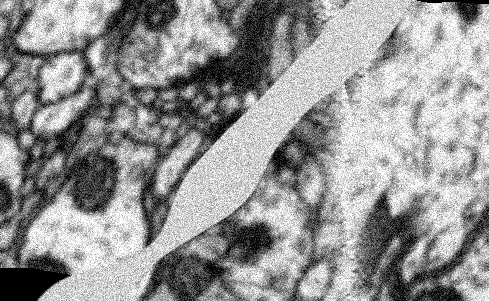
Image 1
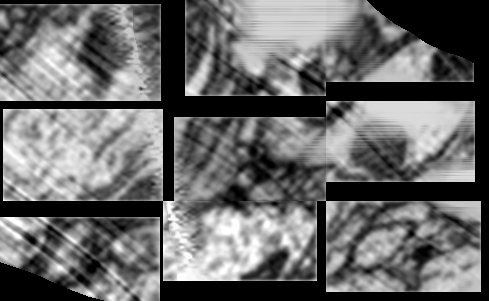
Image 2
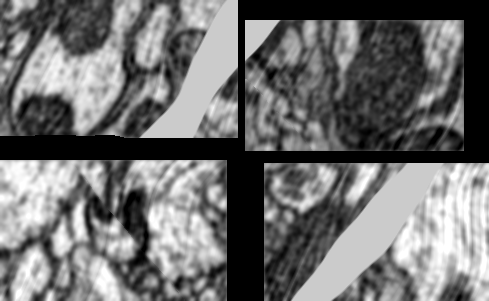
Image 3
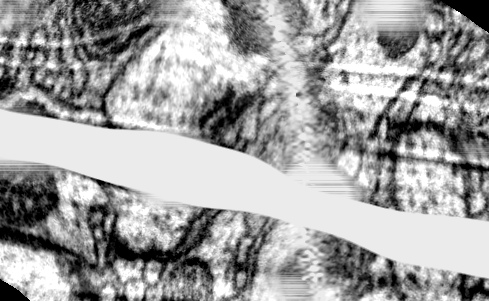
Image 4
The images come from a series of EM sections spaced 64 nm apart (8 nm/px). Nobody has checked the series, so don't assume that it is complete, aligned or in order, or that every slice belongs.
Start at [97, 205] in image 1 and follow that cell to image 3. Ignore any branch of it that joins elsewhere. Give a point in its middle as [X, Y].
[75, 71]

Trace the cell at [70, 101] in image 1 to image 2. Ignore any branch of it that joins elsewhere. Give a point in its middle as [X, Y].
[416, 211]

